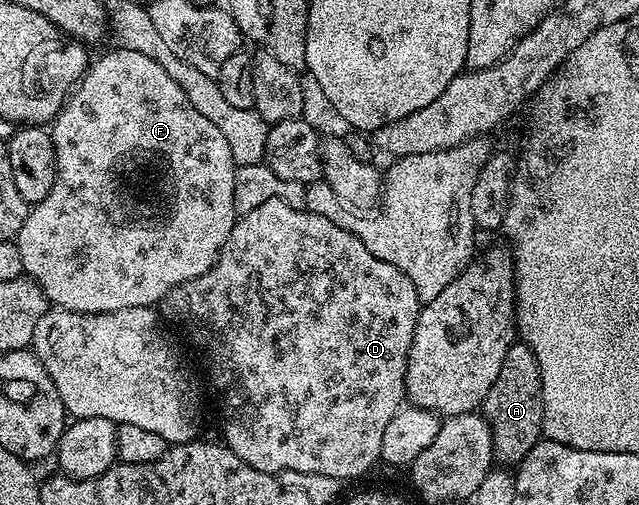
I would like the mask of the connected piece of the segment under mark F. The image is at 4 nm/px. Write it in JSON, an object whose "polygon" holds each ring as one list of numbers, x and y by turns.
{"polygon":[[117,47,111,50,111,53,91,60,86,74,74,86,49,126,48,132,56,151,56,183,52,183,52,191,44,195,42,202,31,208,16,238,20,256,24,258,25,276,31,277,42,288,51,306,77,313,115,313,124,311,124,307,157,306,172,287,188,283,188,279,196,279,214,266,236,220,233,207,236,166,223,133,205,115,200,115,192,103,188,103,188,95,180,91,179,85,169,77,164,67,160,67,160,63,156,63,156,59,148,59,148,55,140,55,140,51]]}

